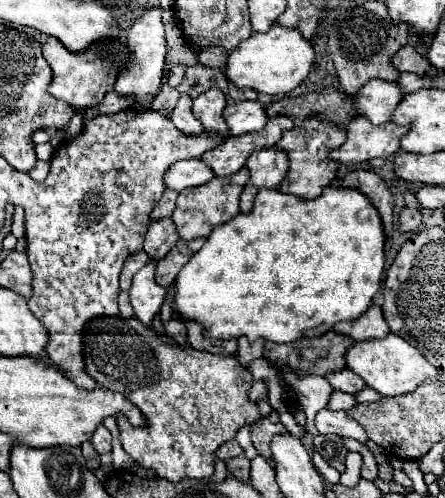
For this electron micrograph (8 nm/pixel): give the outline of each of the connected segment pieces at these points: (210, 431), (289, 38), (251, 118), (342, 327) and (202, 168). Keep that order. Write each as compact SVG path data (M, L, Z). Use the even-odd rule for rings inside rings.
M104 316L92 320L84 330L84 360L86 372L100 386L124 394L126 400L144 412L144 418L148 420L148 426L144 428L134 428L124 416L116 420L120 428L120 442L134 462L154 470L156 476L166 478L168 482L210 478L214 472L216 450L230 442L242 426L252 426L260 420L258 404L248 398L254 378L234 356L196 352L190 346L180 348L176 342L164 342L152 328L146 328L136 318L126 320L118 316Z
M272 24L268 32L252 34L248 40L242 40L236 50L228 54L224 74L240 90L252 88L256 92L284 96L308 76L312 64L314 64L314 48L310 46L310 42L304 40L298 30Z
M234 102L224 108L224 120L228 124L230 136L242 136L248 132L260 132L268 122L268 116L260 102Z
M372 304L356 320L336 324L334 330L344 334L344 336L350 336L356 342L364 342L364 340L372 340L372 338L384 338L390 334L390 328L382 316L382 308L376 304Z
M196 158L196 160L174 162L164 176L164 184L166 184L166 188L170 188L174 192L182 192L192 186L202 186L204 182L208 182L212 178L214 178L214 172L202 160Z

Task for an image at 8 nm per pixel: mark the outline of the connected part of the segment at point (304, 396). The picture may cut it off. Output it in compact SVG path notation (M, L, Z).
M284 370L282 372L284 376L284 382L288 386L292 386L292 390L298 394L298 402L308 418L306 422L306 432L316 436L316 428L314 428L314 416L326 408L334 388L328 384L326 378L320 378L320 376L304 376L304 378L298 378L294 376L294 372L290 370Z

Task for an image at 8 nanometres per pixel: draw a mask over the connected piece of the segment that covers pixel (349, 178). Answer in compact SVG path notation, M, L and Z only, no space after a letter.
M354 170L354 172L346 174L346 178L342 180L342 186L360 190L372 202L372 206L380 214L384 234L386 234L386 240L388 240L390 234L392 234L394 218L392 218L392 194L390 194L386 182L372 170Z

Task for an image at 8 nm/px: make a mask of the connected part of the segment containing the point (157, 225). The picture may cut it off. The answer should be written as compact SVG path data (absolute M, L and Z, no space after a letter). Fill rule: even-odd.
M170 218L156 220L148 228L148 234L144 240L144 252L152 260L160 260L162 256L166 256L174 248L176 240L178 240L178 232L176 232L174 222Z

